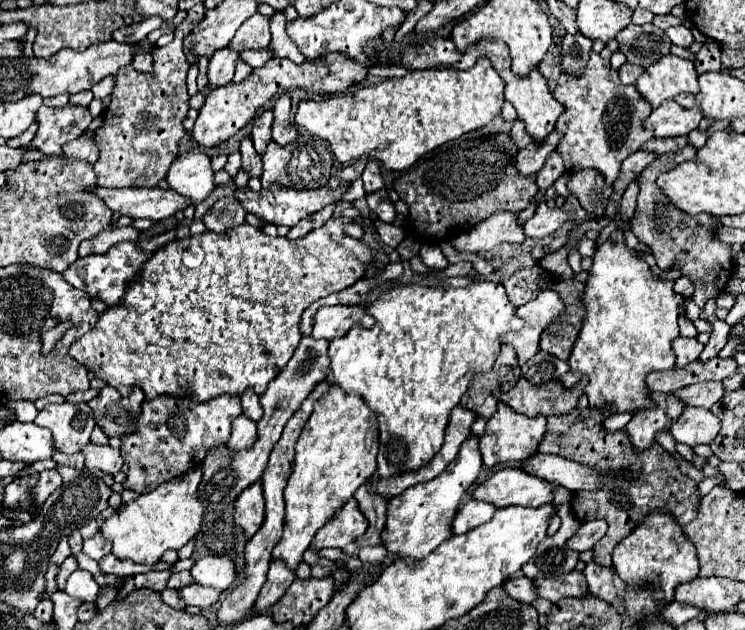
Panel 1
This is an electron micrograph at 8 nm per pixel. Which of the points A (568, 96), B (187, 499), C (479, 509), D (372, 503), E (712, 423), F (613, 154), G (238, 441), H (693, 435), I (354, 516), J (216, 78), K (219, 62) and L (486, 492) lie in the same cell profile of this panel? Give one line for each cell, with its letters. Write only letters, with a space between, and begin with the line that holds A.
A F
B
C
D
E H
G
I
J K
L

